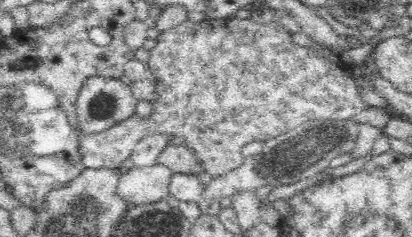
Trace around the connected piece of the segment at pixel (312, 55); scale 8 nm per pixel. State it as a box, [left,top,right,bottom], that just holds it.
[78,16,371,180]

